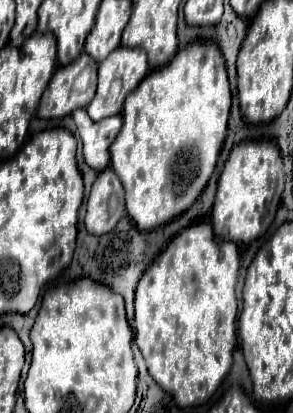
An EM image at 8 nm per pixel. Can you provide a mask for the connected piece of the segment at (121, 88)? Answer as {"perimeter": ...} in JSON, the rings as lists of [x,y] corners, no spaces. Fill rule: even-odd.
{"perimeter":[[[119,46],[113,54],[109,54],[109,58],[105,58],[99,64],[99,86],[97,86],[97,94],[95,94],[93,102],[87,106],[87,112],[89,112],[91,120],[97,122],[97,120],[103,120],[107,116],[121,114],[121,106],[123,106],[125,96],[137,88],[137,82],[141,82],[141,78],[145,78],[145,74],[149,74],[145,50]]]}

